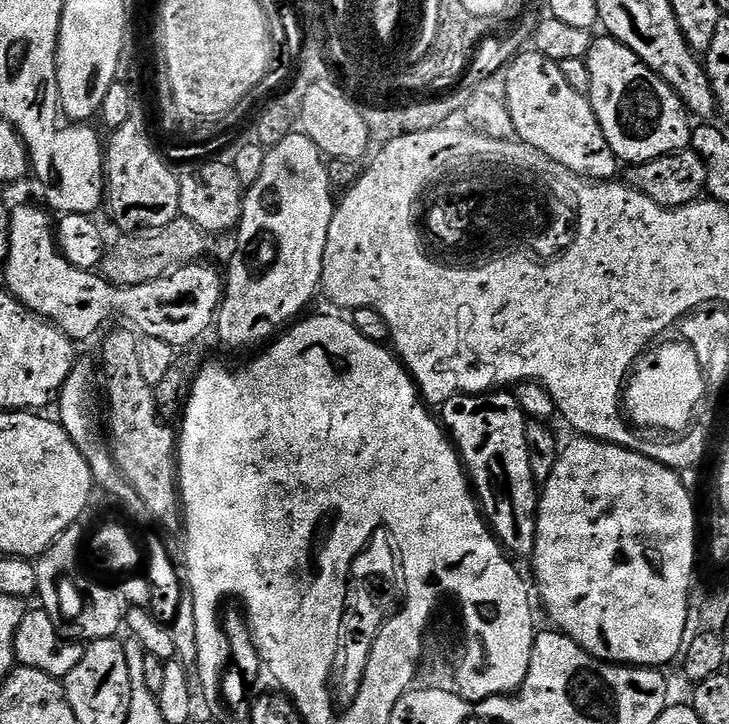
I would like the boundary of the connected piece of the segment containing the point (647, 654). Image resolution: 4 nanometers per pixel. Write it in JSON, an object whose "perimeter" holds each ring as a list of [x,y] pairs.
{"perimeter":[[[572,438],[560,450],[560,457],[554,466],[554,474],[542,486],[536,505],[536,545],[530,557],[532,572],[536,575],[534,588],[538,600],[544,603],[548,616],[555,627],[569,636],[582,650],[594,658],[605,660],[608,664],[627,664],[637,668],[659,669],[660,664],[668,664],[679,657],[683,630],[686,627],[688,592],[694,585],[692,571],[696,568],[696,508],[692,505],[693,493],[682,486],[679,475],[657,460],[643,456],[629,448],[617,444],[607,444],[604,440],[591,438]]]}

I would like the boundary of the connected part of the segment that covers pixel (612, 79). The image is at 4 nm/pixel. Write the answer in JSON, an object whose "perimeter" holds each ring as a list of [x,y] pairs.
{"perimeter":[[[607,34],[601,37],[601,40],[600,37],[593,39],[586,57],[590,70],[587,97],[617,161],[624,163],[625,160],[628,166],[645,164],[660,156],[685,151],[692,139],[694,124],[676,91],[645,66],[634,50]]]}

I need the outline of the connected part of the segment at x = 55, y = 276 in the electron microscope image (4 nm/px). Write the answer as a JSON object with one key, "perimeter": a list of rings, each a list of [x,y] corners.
{"perimeter":[[[20,204],[10,212],[8,261],[2,266],[3,287],[12,297],[63,330],[74,342],[88,340],[112,315],[125,316],[143,335],[162,338],[170,347],[184,350],[207,328],[213,327],[222,299],[222,276],[204,262],[188,264],[154,282],[118,288],[95,271],[79,268],[62,255],[54,220],[43,207]]]}

